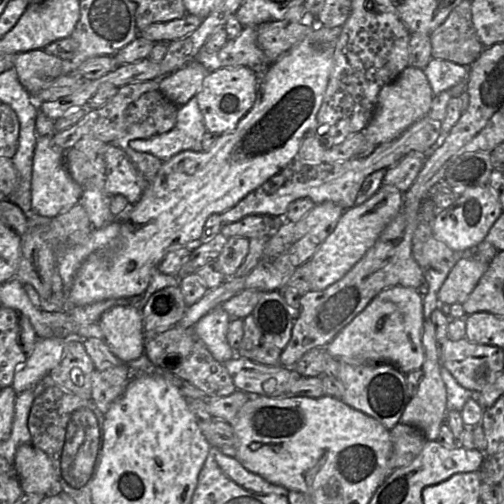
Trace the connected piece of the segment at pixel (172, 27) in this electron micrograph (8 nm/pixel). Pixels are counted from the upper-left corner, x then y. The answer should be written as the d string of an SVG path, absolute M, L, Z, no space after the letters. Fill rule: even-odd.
M186 13L182 18L168 22L158 22L149 25L144 30L139 31L139 36L157 42L171 42L181 39L195 31L204 18Z

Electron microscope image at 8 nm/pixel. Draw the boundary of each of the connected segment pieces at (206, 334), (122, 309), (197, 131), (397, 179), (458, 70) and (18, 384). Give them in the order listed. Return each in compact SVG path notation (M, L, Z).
M218 306L204 315L195 325L194 330L205 343L213 357L225 363L236 355L228 343L227 332L231 316Z
M131 305L114 306L102 314L99 324L104 333L103 340L124 363L136 360L145 353L143 317L137 307Z
M194 96L178 107L174 128L151 138L133 139L129 146L135 151L150 153L164 162L185 150L203 151L202 139L206 132L197 97Z
M411 151L398 163L387 169L383 185L392 185L405 193L417 178L429 153Z
M431 58L422 70L428 78L433 95L449 90L460 83L467 83L468 67L448 60Z
M59 337L38 338L27 360L14 374L12 387L16 393L32 388L62 360L64 339Z

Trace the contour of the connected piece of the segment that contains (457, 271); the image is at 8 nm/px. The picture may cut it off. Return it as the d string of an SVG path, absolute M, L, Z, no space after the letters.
M460 257L452 267L438 292L439 304L462 304L472 293L489 263Z

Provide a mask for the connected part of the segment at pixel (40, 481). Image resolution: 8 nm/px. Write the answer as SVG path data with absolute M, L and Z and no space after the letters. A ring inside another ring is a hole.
M33 443L17 448L14 466L24 494L46 494L54 485L60 485L49 456Z

